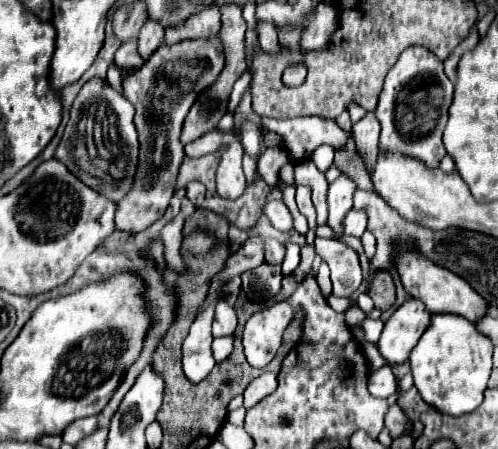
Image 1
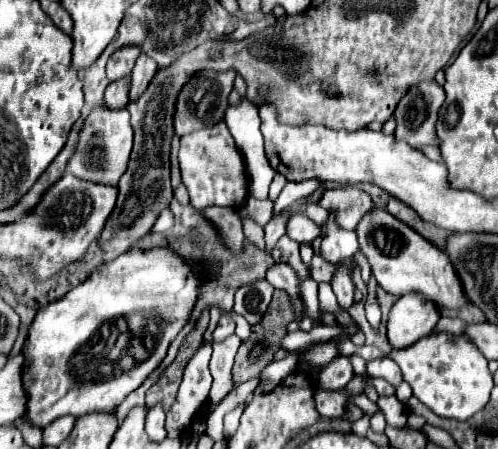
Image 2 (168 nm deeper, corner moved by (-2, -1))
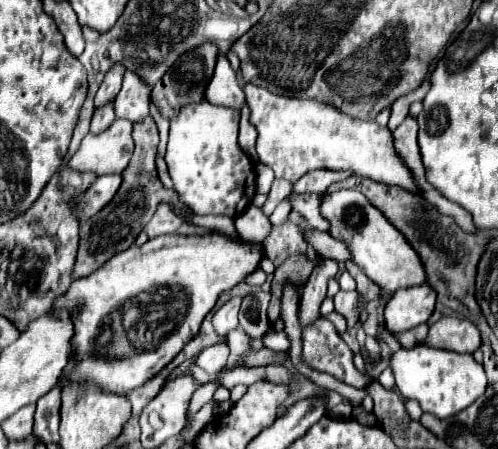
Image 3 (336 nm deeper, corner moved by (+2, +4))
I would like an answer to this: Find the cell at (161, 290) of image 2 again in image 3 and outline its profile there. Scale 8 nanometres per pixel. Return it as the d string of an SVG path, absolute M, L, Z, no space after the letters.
M219 232L203 236L179 236L167 234L145 242L143 246L131 246L129 250L113 256L101 270L95 270L89 278L79 278L71 284L69 292L55 300L57 308L73 312L75 336L73 356L63 372L63 378L73 382L93 382L113 394L127 394L147 380L157 376L181 350L199 334L203 318L213 310L217 298L255 272L265 258L263 244L245 242Z

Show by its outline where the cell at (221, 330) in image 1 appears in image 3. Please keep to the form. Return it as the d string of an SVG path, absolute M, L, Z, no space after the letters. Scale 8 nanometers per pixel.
M235 296L235 298L231 298L227 304L223 304L223 306L213 314L213 326L215 326L217 334L227 336L231 330L237 328L237 314L239 314L241 300L243 300L243 296Z

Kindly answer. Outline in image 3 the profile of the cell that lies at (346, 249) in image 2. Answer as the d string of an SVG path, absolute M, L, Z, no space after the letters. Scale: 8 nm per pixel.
M321 260L319 266L315 266L311 278L301 290L299 296L299 324L301 328L309 326L309 322L315 322L319 318L319 306L327 292L327 280L337 274L337 262L333 260Z

